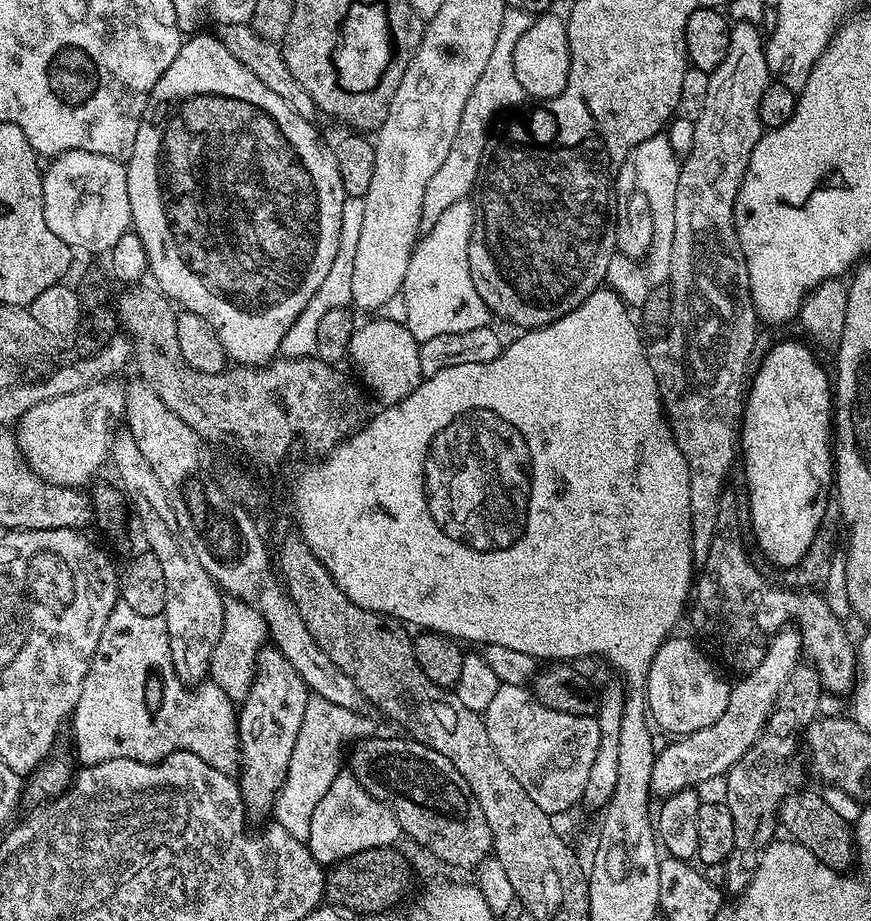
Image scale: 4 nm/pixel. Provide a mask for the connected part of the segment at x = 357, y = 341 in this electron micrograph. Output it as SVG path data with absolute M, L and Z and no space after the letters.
M372 318L369 324L361 323L356 331L352 333L350 338L350 346L348 347L347 359L352 360L352 364L356 367L355 375L362 381L363 387L373 392L381 401L381 405L387 406L397 404L399 400L404 400L412 391L420 385L422 379L422 366L420 365L420 345L414 334L410 332L404 322L399 319L383 319Z

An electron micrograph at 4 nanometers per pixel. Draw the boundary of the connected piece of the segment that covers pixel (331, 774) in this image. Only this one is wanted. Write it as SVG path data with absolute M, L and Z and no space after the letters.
M309 695L306 714L302 718L302 730L298 730L298 742L294 742L294 754L290 754L288 773L284 785L276 794L274 805L275 823L280 824L286 834L307 841L310 818L314 818L314 809L318 807L318 802L322 802L326 790L330 790L330 782L334 782L342 770L346 746L373 735L374 728L362 713L355 708L336 706L321 696Z

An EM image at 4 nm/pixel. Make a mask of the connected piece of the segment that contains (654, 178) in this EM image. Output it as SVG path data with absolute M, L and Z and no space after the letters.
M667 135L646 138L646 142L636 145L630 153L634 162L634 174L638 174L638 186L646 194L646 203L654 214L654 242L642 262L619 254L613 256L604 275L607 287L618 294L618 298L629 309L639 310L650 298L650 290L660 284L668 284L670 274L670 250L674 246L674 198L678 198L678 178L680 177L681 157L676 156Z

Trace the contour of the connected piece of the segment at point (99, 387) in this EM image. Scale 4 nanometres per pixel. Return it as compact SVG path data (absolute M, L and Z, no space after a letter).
M105 382L86 386L82 390L74 390L74 394L62 394L53 400L38 402L38 406L26 410L18 421L15 429L16 439L20 441L20 454L24 457L25 464L31 468L34 474L38 474L46 482L57 484L59 488L83 489L84 484L93 483L92 475L100 467L109 463L108 447L114 439L114 427L112 420L123 421L125 385L120 382Z

